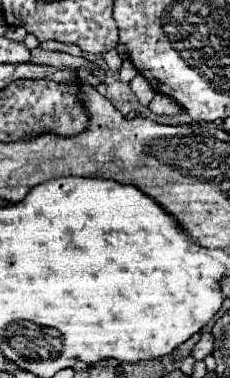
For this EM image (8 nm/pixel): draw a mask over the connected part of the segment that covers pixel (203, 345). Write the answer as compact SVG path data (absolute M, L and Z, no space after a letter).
M202 333L202 339L198 341L196 349L192 351L192 357L194 357L194 359L198 359L198 361L202 361L206 355L210 355L210 353L212 353L212 349L214 349L212 335L210 335L210 333Z

